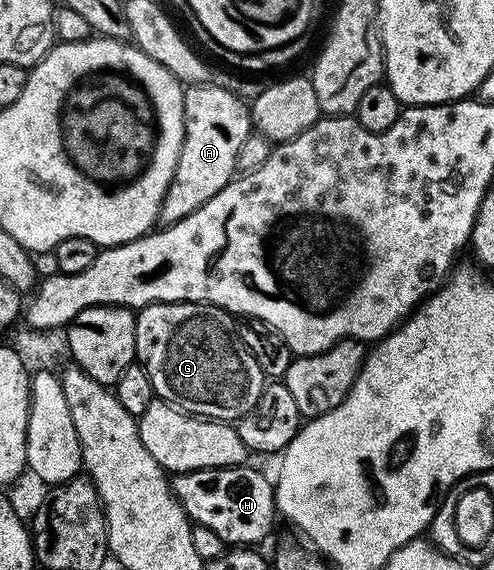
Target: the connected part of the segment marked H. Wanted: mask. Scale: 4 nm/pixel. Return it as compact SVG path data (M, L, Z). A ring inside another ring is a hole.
M251 466L205 468L177 473L171 488L180 506L195 525L212 530L226 546L258 546L274 528L278 507L274 501L274 484Z

